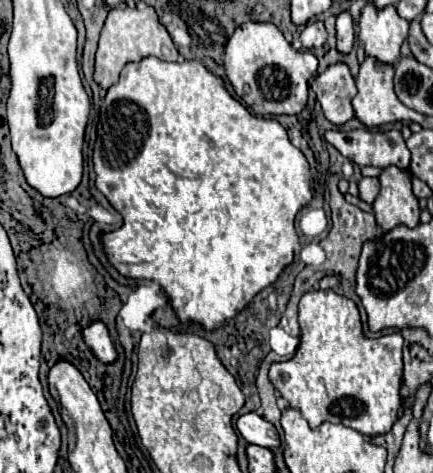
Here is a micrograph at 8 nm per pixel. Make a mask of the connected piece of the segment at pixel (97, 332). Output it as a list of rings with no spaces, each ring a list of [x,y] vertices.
[[[91,322],[87,328],[83,328],[83,338],[91,352],[105,364],[113,362],[117,358],[117,352],[113,348],[113,342],[109,338],[109,330],[103,322]]]

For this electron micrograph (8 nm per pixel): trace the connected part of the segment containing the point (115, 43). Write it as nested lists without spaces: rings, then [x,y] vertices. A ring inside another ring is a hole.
[[[119,6],[113,8],[105,20],[105,26],[101,30],[99,38],[99,48],[97,48],[97,58],[95,58],[95,74],[93,80],[103,88],[109,90],[117,80],[119,72],[127,62],[139,62],[147,56],[155,56],[159,60],[175,62],[177,60],[177,48],[165,30],[165,26],[159,22],[155,10],[151,6]]]

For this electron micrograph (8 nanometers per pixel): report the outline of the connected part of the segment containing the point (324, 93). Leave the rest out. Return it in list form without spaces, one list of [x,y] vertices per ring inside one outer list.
[[[335,62],[325,72],[317,74],[311,82],[311,90],[317,94],[317,100],[329,122],[341,126],[353,118],[351,98],[355,96],[357,88],[355,78],[345,62]]]

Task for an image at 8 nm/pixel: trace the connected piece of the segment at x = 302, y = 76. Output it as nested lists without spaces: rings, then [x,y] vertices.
[[[245,22],[235,28],[225,48],[225,76],[235,94],[257,116],[295,116],[307,106],[309,78],[317,70],[317,58],[309,50],[295,50],[271,22]]]

